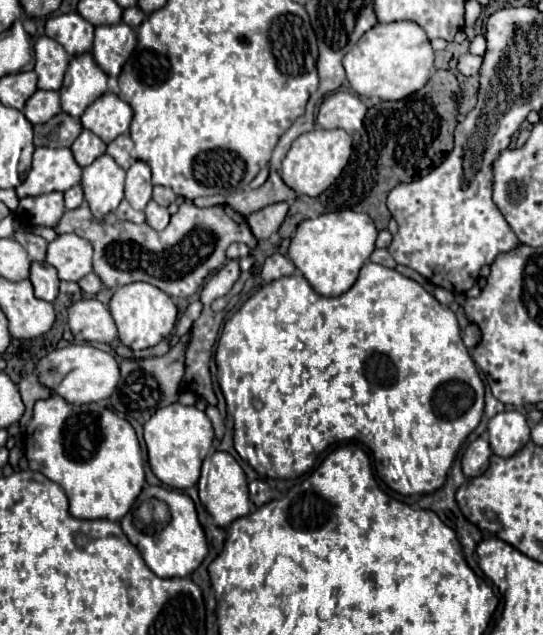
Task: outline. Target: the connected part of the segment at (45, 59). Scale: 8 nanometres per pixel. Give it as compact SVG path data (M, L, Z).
M40 36L34 44L36 66L34 72L38 74L38 88L40 90L60 90L64 72L68 68L70 56L68 52L48 36Z

